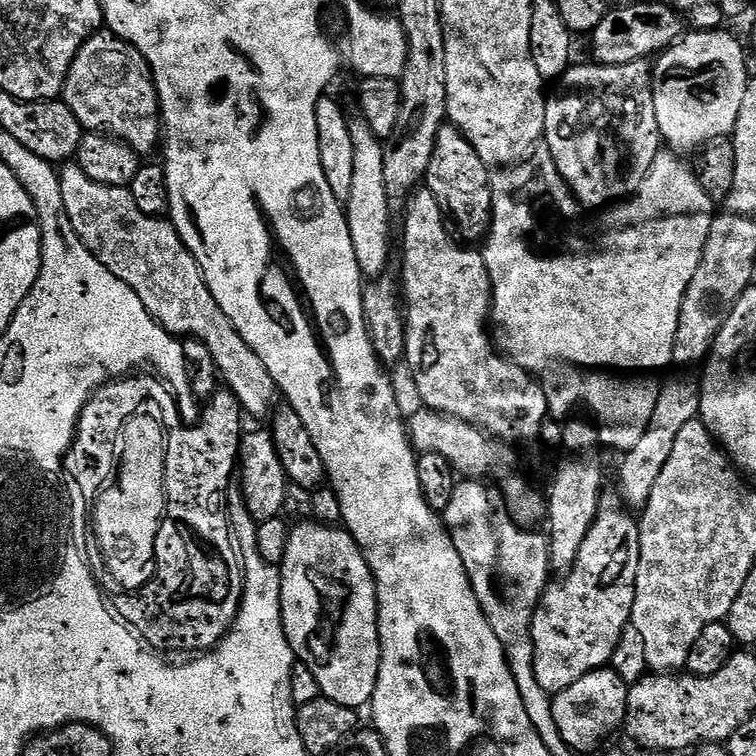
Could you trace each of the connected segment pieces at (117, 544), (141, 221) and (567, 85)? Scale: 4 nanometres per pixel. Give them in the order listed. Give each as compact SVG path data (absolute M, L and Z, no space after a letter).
M157 418L134 420L125 432L124 468L119 467L117 483L108 491L101 492L94 500L90 512L90 524L94 529L94 540L100 543L104 564L108 572L121 584L128 594L135 594L156 576L156 539L166 515L164 494L164 453L166 428Z
M75 162L65 163L59 173L62 202L66 202L70 226L74 226L78 238L92 251L94 258L142 298L142 306L146 306L166 331L177 338L206 342L206 350L210 350L210 358L214 358L223 387L236 395L245 413L260 420L271 417L278 404L278 389L274 378L270 378L270 370L262 366L262 358L246 346L242 334L238 334L230 318L222 314L222 306L214 302L214 294L210 294L210 286L206 286L198 262L190 250L186 250L171 219L142 214L142 210L134 206L134 198L127 188L102 186L86 178Z
M649 61L620 64L617 68L595 62L588 62L585 68L573 66L558 87L556 96L547 97L542 140L568 189L585 209L603 209L639 192L640 183L662 150Z

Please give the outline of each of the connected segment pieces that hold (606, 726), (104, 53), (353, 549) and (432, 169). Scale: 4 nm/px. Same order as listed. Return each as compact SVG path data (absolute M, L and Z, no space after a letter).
M605 666L583 675L552 701L552 717L563 741L578 754L594 751L616 728L621 727L628 709L629 685Z
M101 30L78 50L64 83L62 99L88 132L103 132L125 140L136 152L157 151L162 140L160 99L152 68L133 44Z
M307 523L289 531L284 560L278 565L286 638L297 661L318 678L323 699L360 710L371 701L380 669L376 583L347 530Z
M445 122L438 130L438 138L434 138L434 154L430 154L426 186L430 194L438 198L438 206L445 221L451 225L461 241L483 241L487 237L488 227L492 224L490 169L482 162L482 158L478 158L478 150L470 146L468 139L451 122Z

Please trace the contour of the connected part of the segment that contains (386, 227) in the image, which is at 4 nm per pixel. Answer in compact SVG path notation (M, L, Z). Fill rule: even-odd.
M363 119L350 123L350 142L354 142L354 175L348 199L343 201L344 213L350 226L350 238L354 241L354 255L358 257L360 273L366 278L385 275L388 255L392 252L392 216L386 194L386 162L381 137L375 136Z

